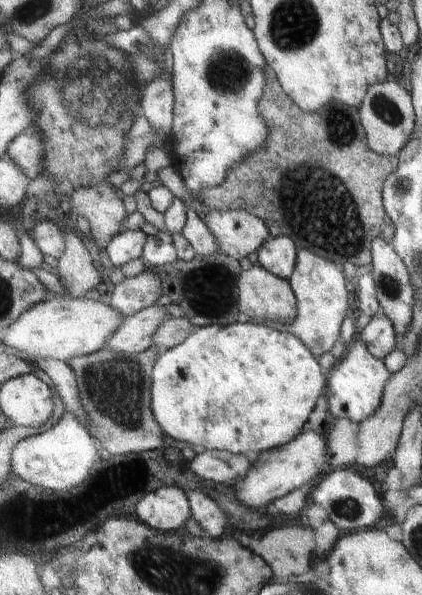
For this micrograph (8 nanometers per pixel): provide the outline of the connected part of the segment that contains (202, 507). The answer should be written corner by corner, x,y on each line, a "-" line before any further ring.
187,488
190,497
194,518
211,537
220,539
227,529
227,513
213,497
209,497
203,489

